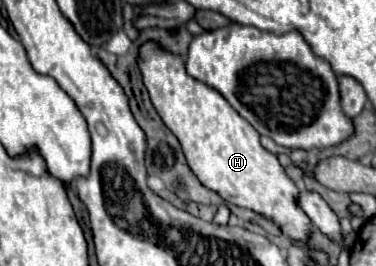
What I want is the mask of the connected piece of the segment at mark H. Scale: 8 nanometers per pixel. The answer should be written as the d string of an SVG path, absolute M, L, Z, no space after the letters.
M148 42L140 48L140 70L142 70L144 86L150 94L150 100L154 104L156 112L160 114L166 128L178 138L178 142L182 146L182 152L188 160L188 166L192 168L192 172L196 174L200 184L204 184L208 190L222 196L228 204L236 204L240 208L248 208L256 214L262 214L266 218L270 218L290 242L308 244L310 238L312 238L312 232L310 232L310 220L298 204L300 188L296 186L294 180L288 180L288 174L280 166L278 158L262 148L260 134L252 128L252 124L248 124L248 120L244 120L224 100L224 96L220 92L216 92L214 88L210 88L210 86L194 80L192 76L188 76L186 68L184 68L184 60L180 56L164 52L158 44Z

